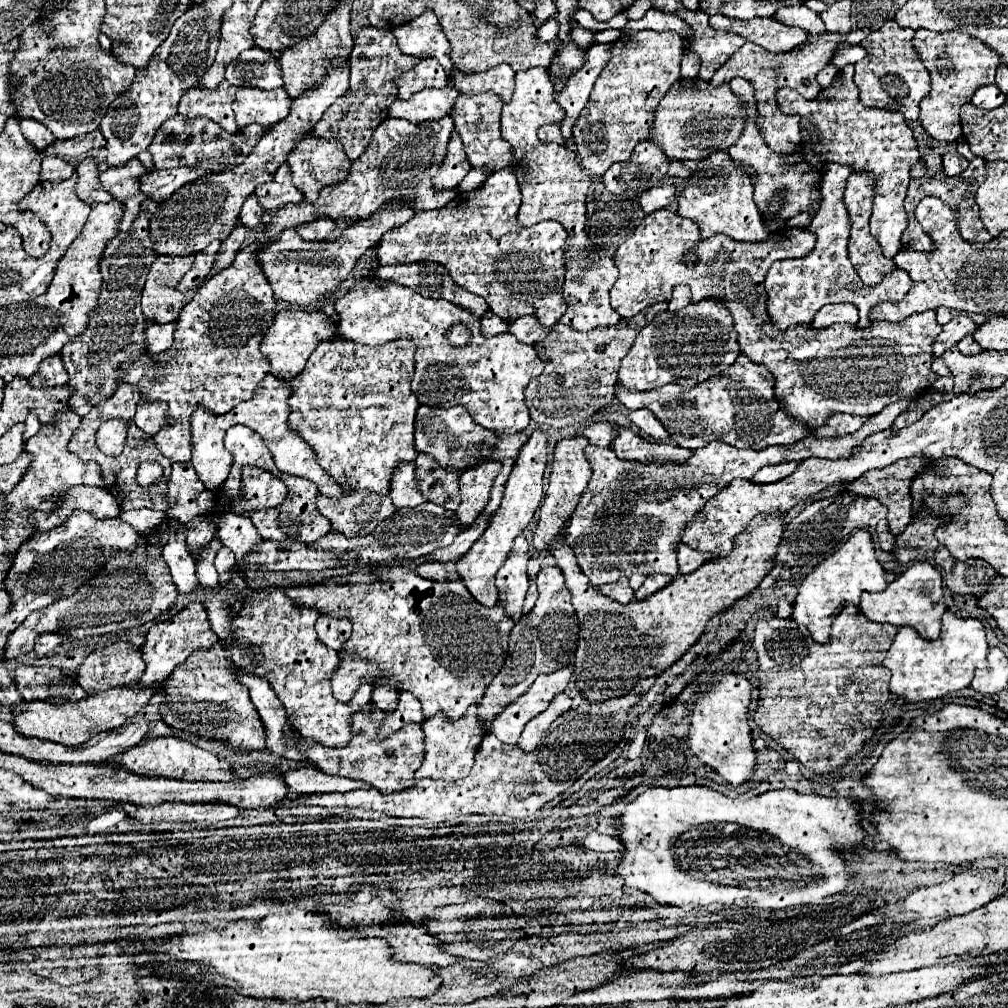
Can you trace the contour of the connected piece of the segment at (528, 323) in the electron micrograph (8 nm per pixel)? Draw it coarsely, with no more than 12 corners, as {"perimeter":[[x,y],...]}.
{"perimeter":[[521,316],[509,332],[523,344],[537,344],[549,334],[537,316]]}

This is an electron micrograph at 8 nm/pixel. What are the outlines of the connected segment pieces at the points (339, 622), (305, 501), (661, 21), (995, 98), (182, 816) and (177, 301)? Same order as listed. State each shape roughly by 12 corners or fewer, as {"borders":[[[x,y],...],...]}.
{"borders":[[[319,614],[317,638],[341,650],[351,636],[351,620]],[[295,476],[283,506],[253,510],[265,540],[313,544],[333,530],[319,490]],[[651,8],[641,20],[629,20],[627,32],[645,28],[673,30],[681,38],[691,28],[673,12]],[[995,84],[981,86],[973,104],[985,110],[999,108],[1005,94]],[[223,802],[163,804],[143,808],[125,804],[139,822],[187,820],[211,826],[233,818],[239,808]],[[157,256],[143,288],[147,320],[175,322],[195,256]]]}

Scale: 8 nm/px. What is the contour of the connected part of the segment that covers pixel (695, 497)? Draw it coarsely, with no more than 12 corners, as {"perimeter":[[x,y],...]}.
{"perimeter":[[927,390],[853,434],[737,450],[683,464],[587,446],[593,476],[567,542],[593,586],[677,576],[685,526],[735,478],[847,458]]}

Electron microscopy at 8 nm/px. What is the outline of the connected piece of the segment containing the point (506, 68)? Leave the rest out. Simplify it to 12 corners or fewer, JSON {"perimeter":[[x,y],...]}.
{"perimeter":[[499,64],[477,74],[451,72],[459,92],[513,94],[515,72]]}

